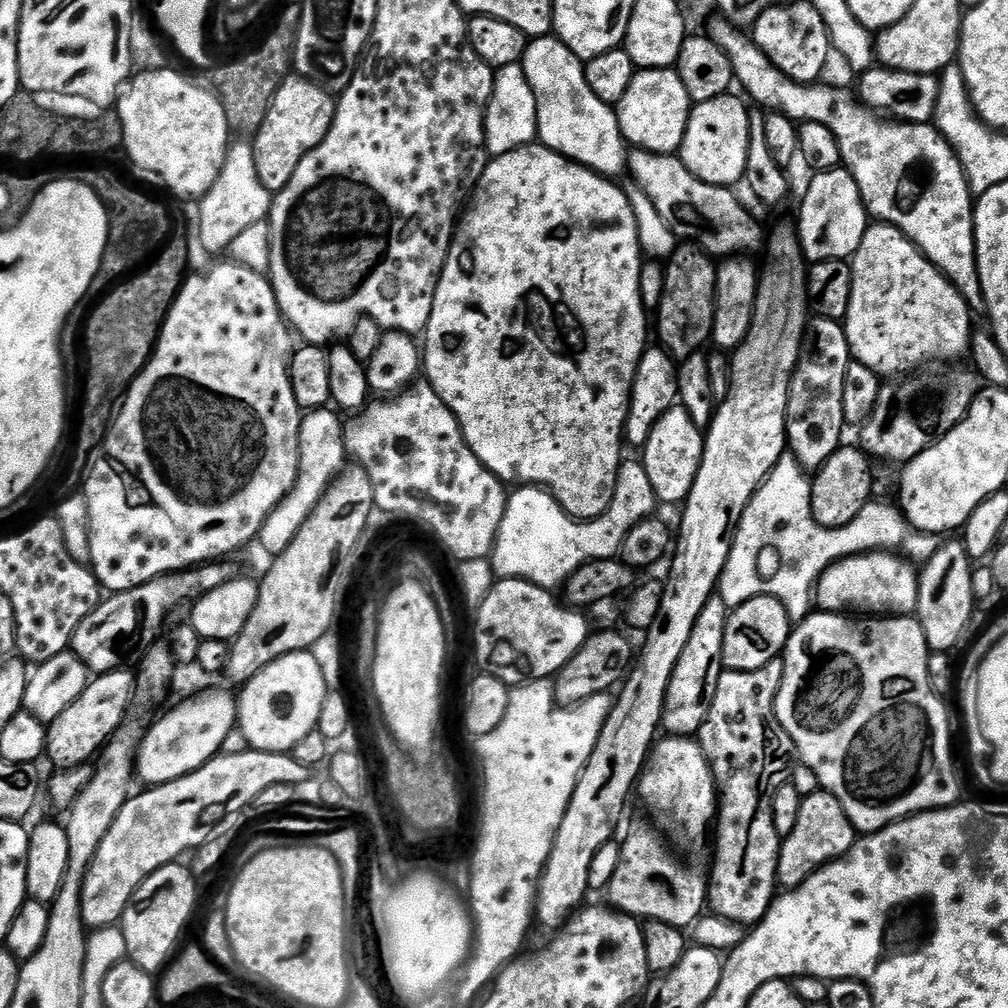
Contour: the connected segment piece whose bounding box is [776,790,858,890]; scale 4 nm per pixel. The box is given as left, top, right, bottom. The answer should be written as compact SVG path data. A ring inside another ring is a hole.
M817 790L814 794L803 797L798 810L798 822L794 830L780 841L780 857L776 879L781 889L797 888L810 874L818 871L823 864L845 856L858 839L856 827L850 822L846 810L842 810L842 802L834 798L834 794Z

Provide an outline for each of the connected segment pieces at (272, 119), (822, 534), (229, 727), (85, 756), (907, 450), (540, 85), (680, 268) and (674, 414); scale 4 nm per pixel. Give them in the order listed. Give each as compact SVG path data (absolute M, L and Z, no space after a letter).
M292 74L281 81L273 95L265 121L251 141L254 166L266 191L278 193L286 186L286 182L290 182L290 178L294 178L298 162L302 162L306 154L313 152L331 130L336 117L336 105L337 101L331 91L305 76Z
M790 454L781 456L774 470L764 479L764 485L754 494L754 498L746 506L740 523L734 529L730 558L720 575L718 599L728 609L734 609L745 604L750 598L773 596L786 606L788 618L793 622L805 620L814 608L814 589L820 576L837 561L860 553L872 553L881 550L896 550L896 540L904 536L904 528L909 524L900 510L888 504L870 502L850 522L841 528L823 528L816 521L810 506L812 497L812 480L806 475L800 464Z
M204 692L201 696L192 696L189 700L181 702L177 708L172 708L148 733L144 740L139 741L138 755L136 757L135 771L148 786L174 782L194 770L198 770L207 760L212 760L223 749L228 735L238 724L238 700L235 695L228 692Z
M117 670L101 672L89 679L86 690L54 722L47 725L48 740L46 760L53 764L53 769L79 768L87 765L88 759L95 757L109 740L117 735L116 730L128 710L128 702L134 698L134 676L130 671Z
M972 370L956 372L953 376L943 376L940 372L932 372L929 376L920 375L896 383L888 382L881 387L870 418L859 429L859 447L873 461L885 460L888 464L903 466L909 460L918 458L918 454L922 454L947 432L954 430L958 422L962 422L976 393L982 388L977 373Z
M549 34L529 39L522 65L536 99L539 143L601 176L619 177L626 168L626 141L620 135L613 105L602 102L598 94L590 90L584 73L585 61L577 58L555 35Z
M684 242L667 260L664 268L664 296L658 307L660 314L659 343L673 357L683 358L701 351L712 339L712 323L716 309L716 264L703 248Z
M679 404L673 405L651 428L650 438L642 449L642 463L657 501L680 504L687 499L704 457L704 437L703 431L694 425L693 419Z

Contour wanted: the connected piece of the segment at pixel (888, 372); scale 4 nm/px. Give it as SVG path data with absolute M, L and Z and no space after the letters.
M876 222L869 226L858 250L850 257L850 263L850 306L842 323L855 363L874 370L881 378L904 378L915 373L919 369L916 367L927 360L956 360L963 352L965 355L969 351L974 316L967 302L962 294L958 294L956 287L925 258L923 252L893 224Z

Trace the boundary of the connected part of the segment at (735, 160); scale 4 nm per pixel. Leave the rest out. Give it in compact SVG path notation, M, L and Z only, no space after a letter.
M739 95L737 96L719 96L710 98L710 102L695 105L678 153L697 178L702 182L717 184L720 188L732 188L736 183L741 183L746 170L746 154L750 146L750 108Z

